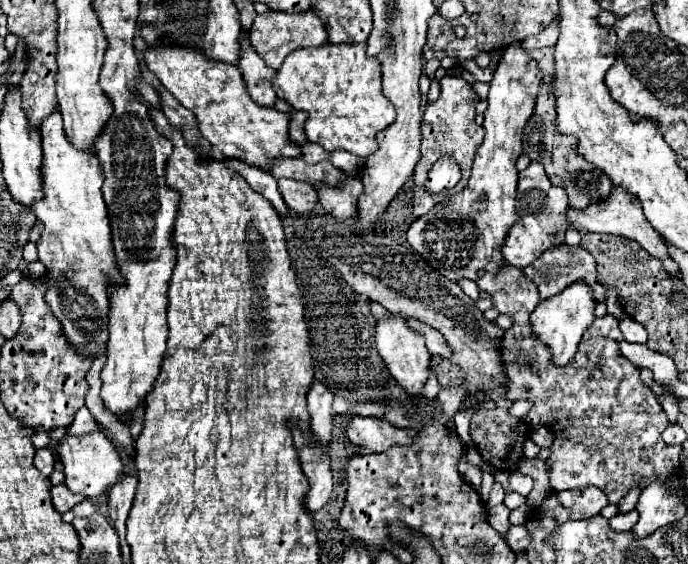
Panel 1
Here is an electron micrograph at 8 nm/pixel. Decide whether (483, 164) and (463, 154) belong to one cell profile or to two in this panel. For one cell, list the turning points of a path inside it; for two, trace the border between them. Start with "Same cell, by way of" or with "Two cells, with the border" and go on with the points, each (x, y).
Two cells, with the border (450, 193), (458, 194), (462, 192), (470, 178), (470, 171), (472, 170), (476, 151), (482, 145), (485, 137), (483, 126)

